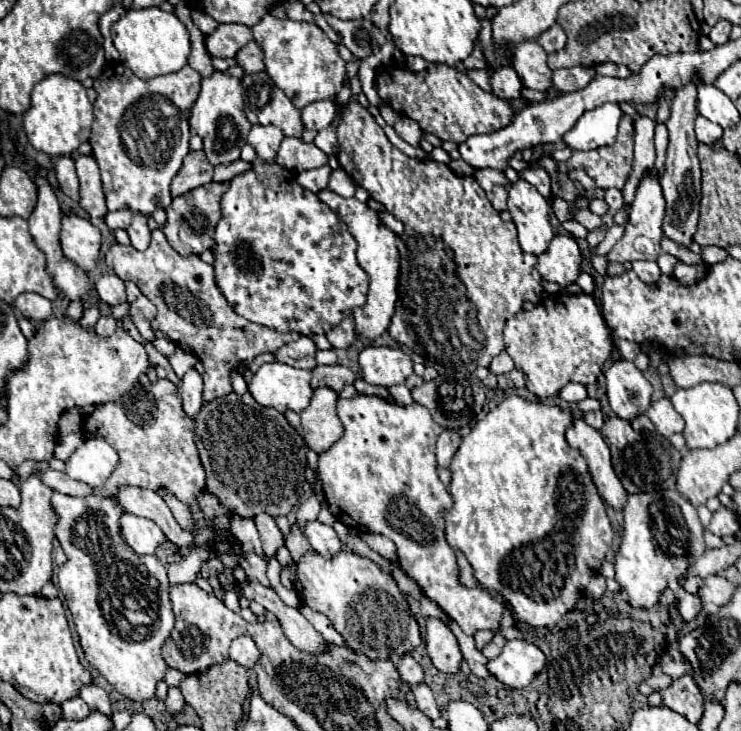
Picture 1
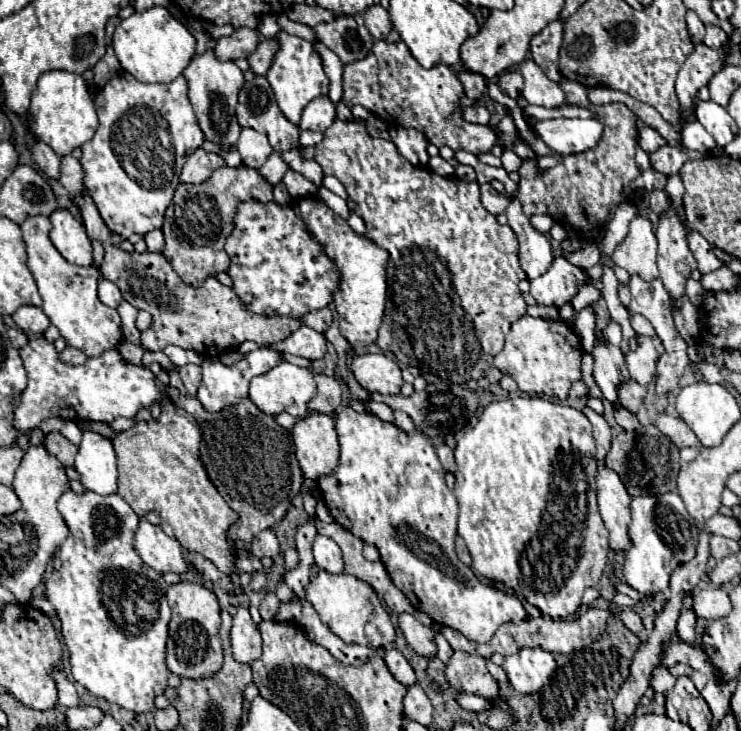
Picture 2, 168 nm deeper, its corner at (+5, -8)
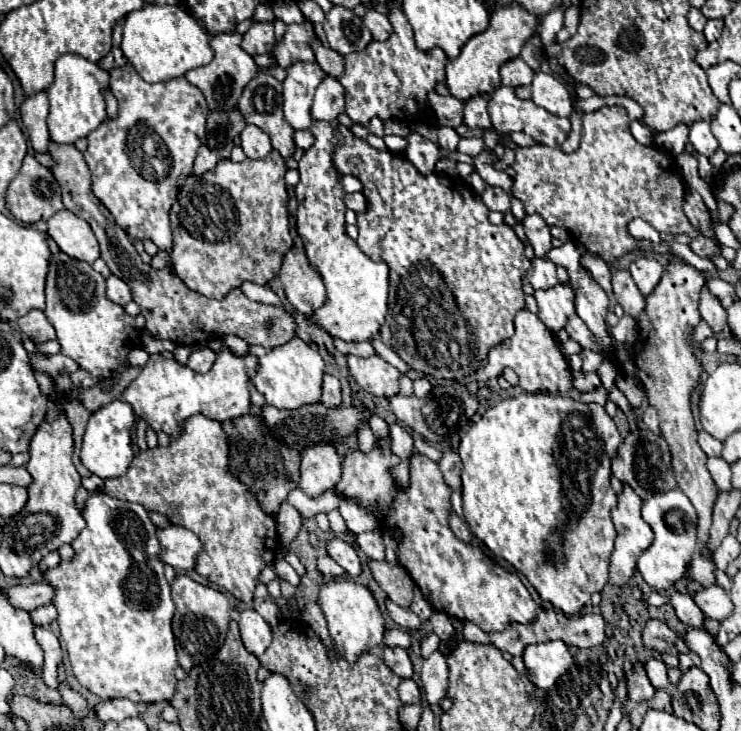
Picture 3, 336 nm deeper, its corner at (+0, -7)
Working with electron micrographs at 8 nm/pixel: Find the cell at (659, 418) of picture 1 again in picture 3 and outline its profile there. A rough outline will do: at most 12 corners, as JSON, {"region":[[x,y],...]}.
{"region":[[699,430],[701,450],[707,456],[719,456],[721,444],[711,434]]}

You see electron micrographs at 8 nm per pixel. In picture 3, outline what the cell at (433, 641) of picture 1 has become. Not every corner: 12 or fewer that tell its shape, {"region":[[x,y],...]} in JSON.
{"region":[[387,600],[389,616],[409,632],[419,632],[419,616]]}

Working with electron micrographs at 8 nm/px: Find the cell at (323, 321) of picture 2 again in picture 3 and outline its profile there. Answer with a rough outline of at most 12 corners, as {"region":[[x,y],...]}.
{"region":[[305,252],[285,254],[279,278],[287,300],[311,318],[327,304],[325,286]]}

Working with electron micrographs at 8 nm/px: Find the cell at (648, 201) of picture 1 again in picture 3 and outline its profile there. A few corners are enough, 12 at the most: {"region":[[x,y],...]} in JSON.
{"region":[[651,256],[631,262],[637,288],[647,296],[663,274],[663,264]]}

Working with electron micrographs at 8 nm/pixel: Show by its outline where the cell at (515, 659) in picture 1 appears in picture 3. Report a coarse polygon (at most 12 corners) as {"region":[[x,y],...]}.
{"region":[[565,642],[527,646],[527,678],[551,688],[571,666]]}

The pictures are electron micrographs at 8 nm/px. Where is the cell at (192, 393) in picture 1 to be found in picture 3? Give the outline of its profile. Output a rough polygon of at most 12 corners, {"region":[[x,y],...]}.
{"region":[[209,348],[189,356],[187,366],[205,374],[215,362],[215,352]]}

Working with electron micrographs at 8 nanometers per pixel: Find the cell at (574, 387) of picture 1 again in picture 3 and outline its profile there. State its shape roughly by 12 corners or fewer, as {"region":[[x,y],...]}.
{"region":[[583,350],[581,372],[595,372],[603,362],[593,350]]}

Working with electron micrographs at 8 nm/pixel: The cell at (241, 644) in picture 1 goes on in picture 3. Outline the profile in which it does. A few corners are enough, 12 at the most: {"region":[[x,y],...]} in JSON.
{"region":[[253,608],[241,612],[239,630],[251,654],[271,644],[271,628]]}

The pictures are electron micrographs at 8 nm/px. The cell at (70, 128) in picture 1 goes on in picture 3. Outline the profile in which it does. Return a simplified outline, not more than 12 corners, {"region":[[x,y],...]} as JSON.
{"region":[[81,56],[55,62],[47,126],[55,144],[105,118],[109,74]]}

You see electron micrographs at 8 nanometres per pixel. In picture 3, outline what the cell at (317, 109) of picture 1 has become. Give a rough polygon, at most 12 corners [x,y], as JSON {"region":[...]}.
{"region":[[327,76],[315,92],[311,118],[335,122],[345,110],[343,86]]}

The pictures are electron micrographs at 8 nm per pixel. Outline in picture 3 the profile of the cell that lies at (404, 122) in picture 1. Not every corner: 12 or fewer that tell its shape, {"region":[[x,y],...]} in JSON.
{"region":[[419,132],[407,134],[407,160],[431,174],[443,156],[439,146]]}

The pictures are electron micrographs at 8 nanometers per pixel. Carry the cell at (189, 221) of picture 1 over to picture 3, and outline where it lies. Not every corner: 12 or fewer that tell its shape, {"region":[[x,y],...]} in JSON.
{"region":[[221,160],[171,208],[171,264],[221,300],[293,246],[285,160]]}

